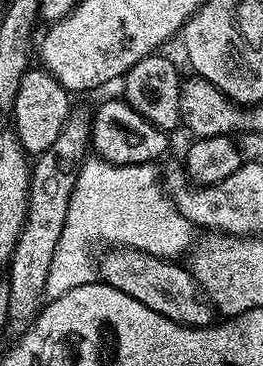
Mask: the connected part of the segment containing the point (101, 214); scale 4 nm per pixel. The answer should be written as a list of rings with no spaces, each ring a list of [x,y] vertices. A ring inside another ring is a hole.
[[[97,156],[87,157],[76,176],[76,184],[72,188],[72,200],[68,200],[68,216],[64,224],[64,232],[60,232],[60,240],[56,244],[56,252],[52,256],[52,264],[48,264],[48,282],[46,298],[59,298],[64,292],[72,292],[72,288],[80,288],[84,284],[95,281],[96,254],[94,249],[103,242],[103,247],[117,248],[131,246],[145,254],[157,258],[178,260],[191,249],[196,238],[195,227],[191,226],[176,208],[173,197],[158,183],[158,174],[149,162],[144,164],[128,164],[117,166]]]

